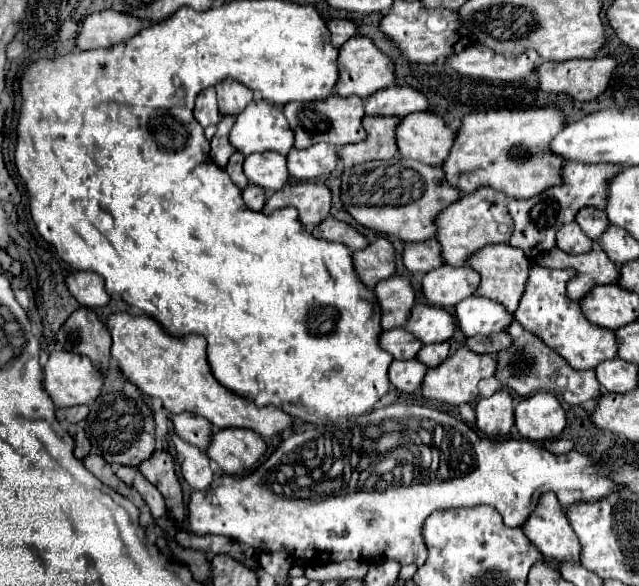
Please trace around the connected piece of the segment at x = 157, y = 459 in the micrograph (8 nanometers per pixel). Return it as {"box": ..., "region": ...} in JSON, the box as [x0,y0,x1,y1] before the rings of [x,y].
{"box":[138,451,186,523],"region":[[[154,451],[150,459],[142,461],[142,465],[138,465],[138,469],[162,493],[168,515],[174,517],[178,523],[182,523],[186,519],[186,507],[184,507],[182,487],[178,483],[178,477],[174,471],[174,461],[172,461],[170,453]]]}

